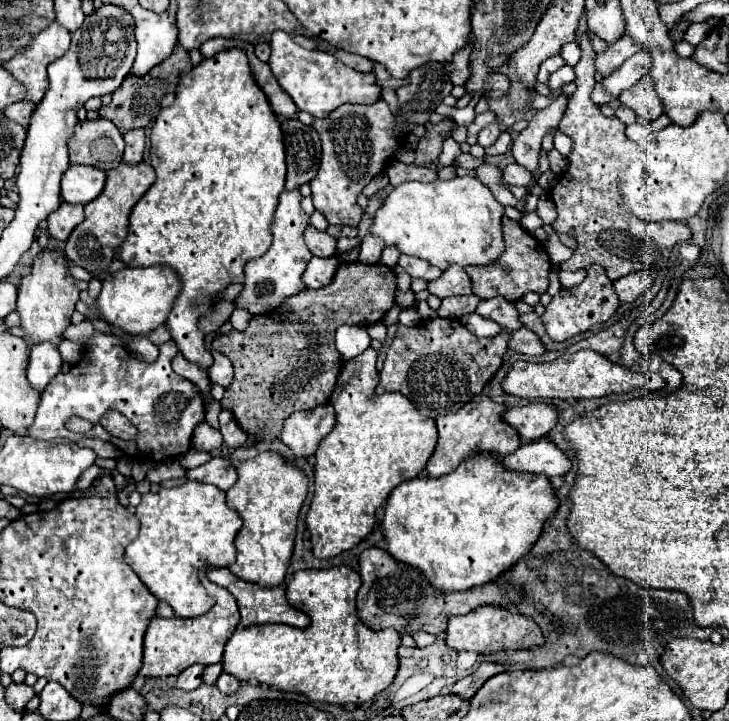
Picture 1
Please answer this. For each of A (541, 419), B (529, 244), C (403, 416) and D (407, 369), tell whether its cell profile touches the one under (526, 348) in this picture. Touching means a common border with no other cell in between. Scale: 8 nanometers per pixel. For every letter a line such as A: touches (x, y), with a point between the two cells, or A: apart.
A: apart
B: apart
C: apart
D: touches (508, 341)

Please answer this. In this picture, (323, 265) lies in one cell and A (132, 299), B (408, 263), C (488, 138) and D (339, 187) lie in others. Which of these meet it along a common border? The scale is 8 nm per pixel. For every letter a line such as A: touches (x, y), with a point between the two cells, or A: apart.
A: apart
B: apart
C: apart
D: apart

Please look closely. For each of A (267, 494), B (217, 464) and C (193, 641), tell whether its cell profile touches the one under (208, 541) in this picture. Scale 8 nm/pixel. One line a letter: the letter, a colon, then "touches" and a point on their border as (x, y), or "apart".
A: touches (239, 530)
B: touches (207, 483)
C: touches (207, 593)

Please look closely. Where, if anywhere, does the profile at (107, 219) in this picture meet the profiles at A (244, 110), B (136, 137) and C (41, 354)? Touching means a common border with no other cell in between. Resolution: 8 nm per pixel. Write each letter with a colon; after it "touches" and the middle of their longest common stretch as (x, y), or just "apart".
A: touches (134, 205)
B: touches (132, 164)
C: apart

